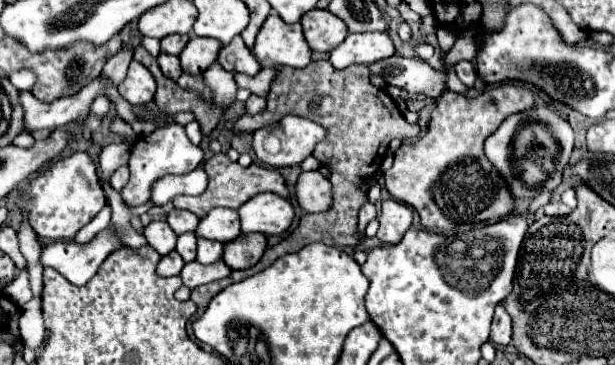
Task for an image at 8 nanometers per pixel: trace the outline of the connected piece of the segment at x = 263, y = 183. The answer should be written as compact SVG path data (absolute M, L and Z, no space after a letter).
M217 153L211 159L203 161L203 169L209 175L207 189L201 195L195 195L195 197L191 197L191 195L177 195L173 199L173 205L177 209L187 209L187 211L195 213L199 219L203 219L215 207L239 209L245 201L249 201L251 197L255 197L257 193L263 193L263 191L271 191L271 193L277 193L281 197L289 195L283 177L275 169L267 169L267 167L261 167L261 165L255 165L255 163L251 163L249 167L241 167L239 163L229 161L229 157L225 153Z

